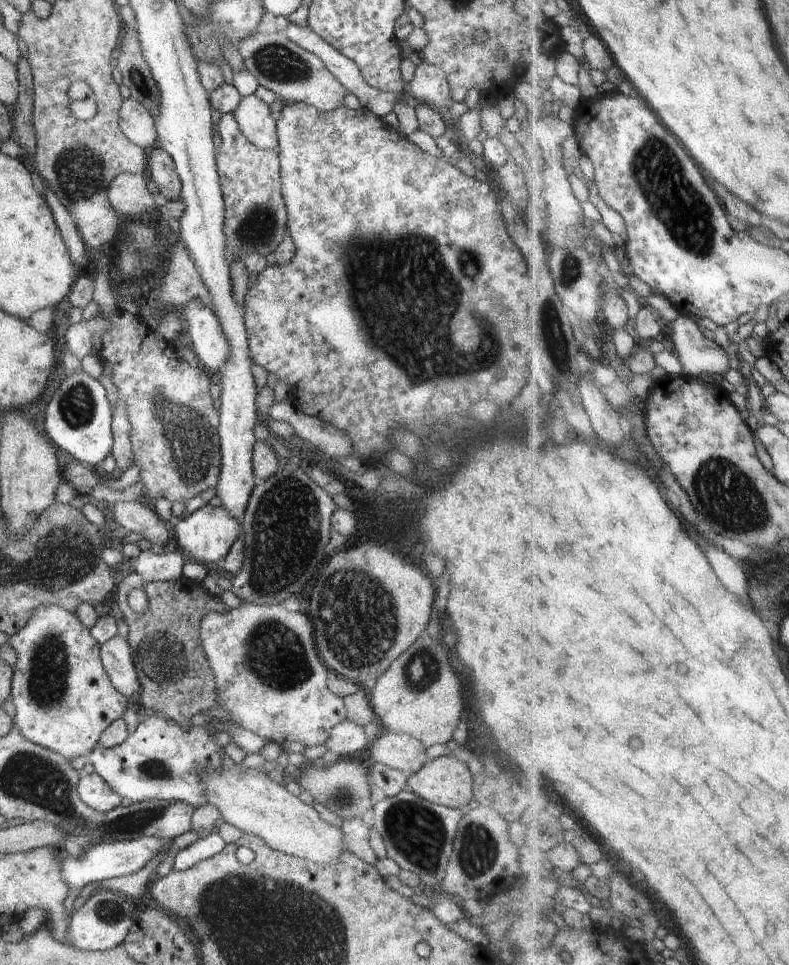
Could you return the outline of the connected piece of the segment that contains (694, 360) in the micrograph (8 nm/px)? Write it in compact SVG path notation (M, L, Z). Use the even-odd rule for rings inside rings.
M686 313L675 321L673 342L679 352L684 372L701 378L708 374L726 374L730 370L730 354L714 340L704 336L703 328Z

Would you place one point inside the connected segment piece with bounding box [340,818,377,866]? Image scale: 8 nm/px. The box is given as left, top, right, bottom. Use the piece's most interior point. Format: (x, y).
(355, 832)

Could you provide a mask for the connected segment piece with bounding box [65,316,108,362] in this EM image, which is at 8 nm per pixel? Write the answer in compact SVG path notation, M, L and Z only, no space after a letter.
M92 317L88 322L70 326L65 338L70 351L80 362L84 356L88 356L92 350L92 339L102 338L108 324L99 317Z

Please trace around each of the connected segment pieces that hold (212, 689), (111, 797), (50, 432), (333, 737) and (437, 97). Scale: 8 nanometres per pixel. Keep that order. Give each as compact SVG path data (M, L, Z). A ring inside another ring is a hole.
M132 573L126 576L114 590L119 608L123 614L123 619L127 622L129 628L128 644L131 650L132 662L138 677L138 682L142 692L139 697L135 698L139 706L154 710L156 714L164 715L174 720L180 726L184 726L184 720L203 710L215 708L217 704L217 690L215 678L211 671L210 665L203 646L201 645L200 633L201 620L207 612L227 611L230 609L217 596L212 596L204 589L202 584L187 579L182 576L177 581L166 581L153 583L144 582L138 573ZM134 589L144 589L146 596L150 597L149 610L136 614L130 606L126 596Z
M96 772L79 778L77 788L80 800L90 808L107 813L120 805L123 799L115 793L108 783Z
M83 370L67 376L54 392L44 418L45 434L52 444L68 452L78 462L100 468L113 447L112 410L104 386Z
M348 719L331 728L325 742L327 750L336 752L341 759L360 752L362 748L367 748L368 744L370 741L366 738L363 728Z
M424 62L415 66L414 76L407 88L408 96L420 100L421 103L436 106L443 111L452 106L447 76L440 67Z

